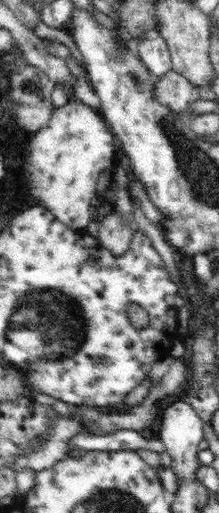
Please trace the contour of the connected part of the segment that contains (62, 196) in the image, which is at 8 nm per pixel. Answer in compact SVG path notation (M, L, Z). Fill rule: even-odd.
M75 97L68 100L63 108L54 110L52 120L45 127L29 135L20 161L23 162L25 172L29 174L28 188L37 205L43 205L69 228L86 229L93 218L99 174L103 170L112 170L115 162L115 136L101 114L94 112L81 99Z

